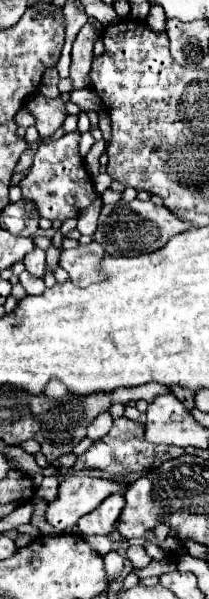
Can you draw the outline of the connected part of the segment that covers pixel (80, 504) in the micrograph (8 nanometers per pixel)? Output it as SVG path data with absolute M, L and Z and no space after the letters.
M85 474L63 476L59 480L57 498L47 504L45 518L57 530L67 530L69 526L75 526L81 516L95 510L95 506L99 506L109 494L121 494L123 490L125 484L111 480L91 478Z

